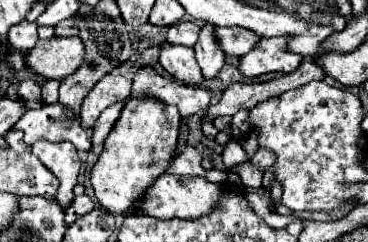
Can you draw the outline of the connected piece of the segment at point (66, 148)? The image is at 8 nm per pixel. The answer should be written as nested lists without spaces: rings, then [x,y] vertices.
[[[37,141],[33,145],[33,153],[41,159],[41,163],[59,179],[59,189],[55,193],[55,201],[67,209],[73,201],[73,187],[77,185],[79,175],[79,155],[77,149],[69,143],[49,143]]]

